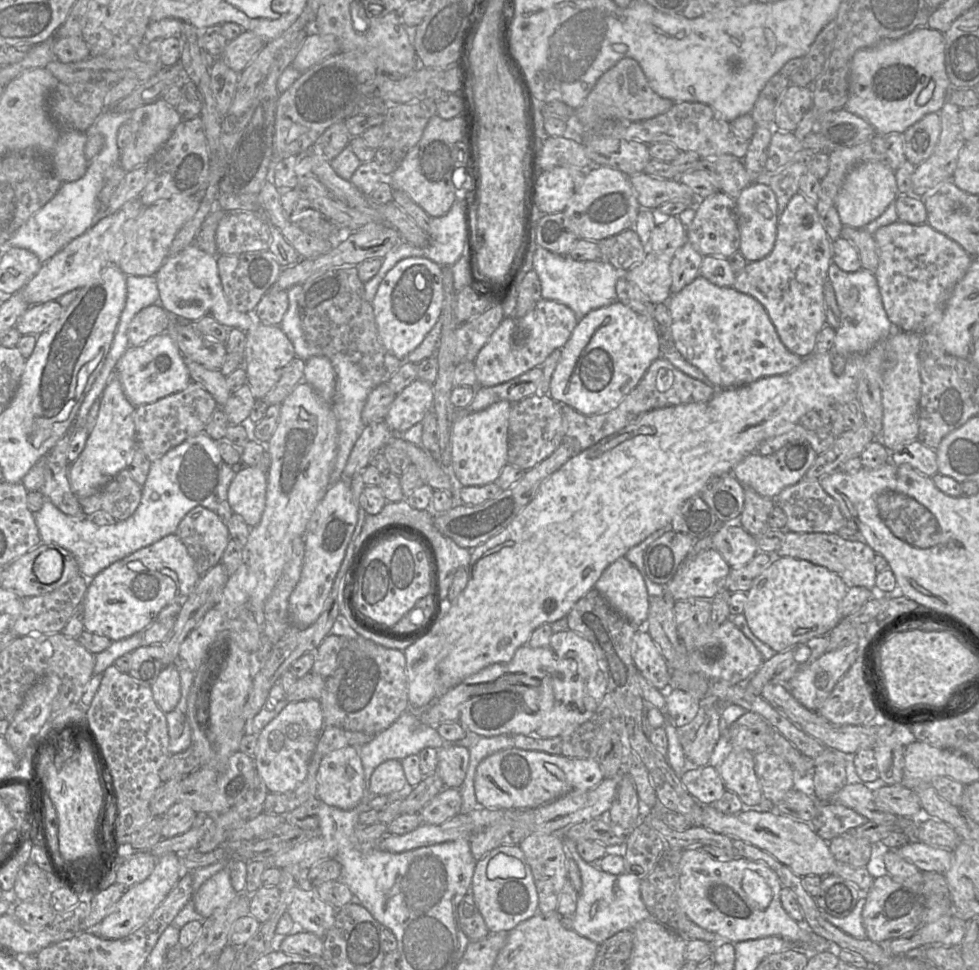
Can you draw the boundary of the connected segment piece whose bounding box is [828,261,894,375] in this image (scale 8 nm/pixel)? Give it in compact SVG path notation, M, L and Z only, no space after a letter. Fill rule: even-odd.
M832 261L828 269L828 281L833 286L837 304L841 312L841 325L836 330L834 345L831 349L833 371L836 375L841 375L848 356L853 353L865 353L878 342L885 341L893 333L894 326L884 309L874 273L864 269L856 272L846 272L841 270ZM853 287L858 289L858 297L850 296L849 291ZM848 315L853 317L853 323L848 320Z

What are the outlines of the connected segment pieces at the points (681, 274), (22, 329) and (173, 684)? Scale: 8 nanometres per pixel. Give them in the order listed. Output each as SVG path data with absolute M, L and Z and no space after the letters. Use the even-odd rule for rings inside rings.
M688 241L671 258L671 294L676 294L699 276L703 257Z
M56 300L31 305L19 317L15 328L21 335L38 336L60 317L62 311L63 307Z
M175 662L161 670L151 690L154 701L165 714L176 707L180 699L180 675Z

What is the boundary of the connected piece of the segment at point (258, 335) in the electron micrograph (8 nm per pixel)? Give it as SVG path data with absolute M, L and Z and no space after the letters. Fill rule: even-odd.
M259 323L246 332L243 365L255 399L262 400L279 380L284 367L296 356L294 346L279 325Z

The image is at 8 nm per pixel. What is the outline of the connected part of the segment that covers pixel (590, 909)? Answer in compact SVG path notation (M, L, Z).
M562 837L562 842L566 857L575 861L581 874L582 886L573 915L573 930L577 934L601 944L622 930L633 929L643 920L656 920L641 899L641 880L637 876L625 872L619 875L604 872L581 858L574 841Z

